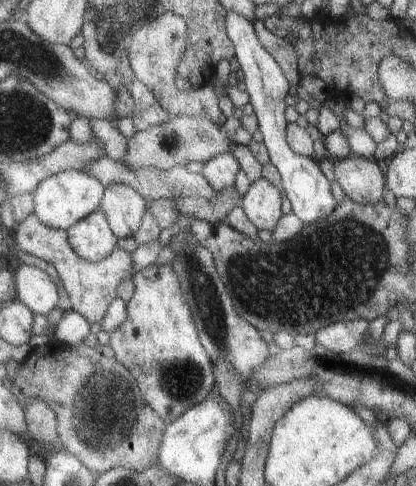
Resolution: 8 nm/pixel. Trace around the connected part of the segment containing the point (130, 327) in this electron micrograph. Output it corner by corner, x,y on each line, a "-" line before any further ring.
171,263
135,272
134,296
127,302
127,318
110,334
116,360
135,376
144,400
167,424
216,392
214,361
200,340
198,328
182,290
180,276

